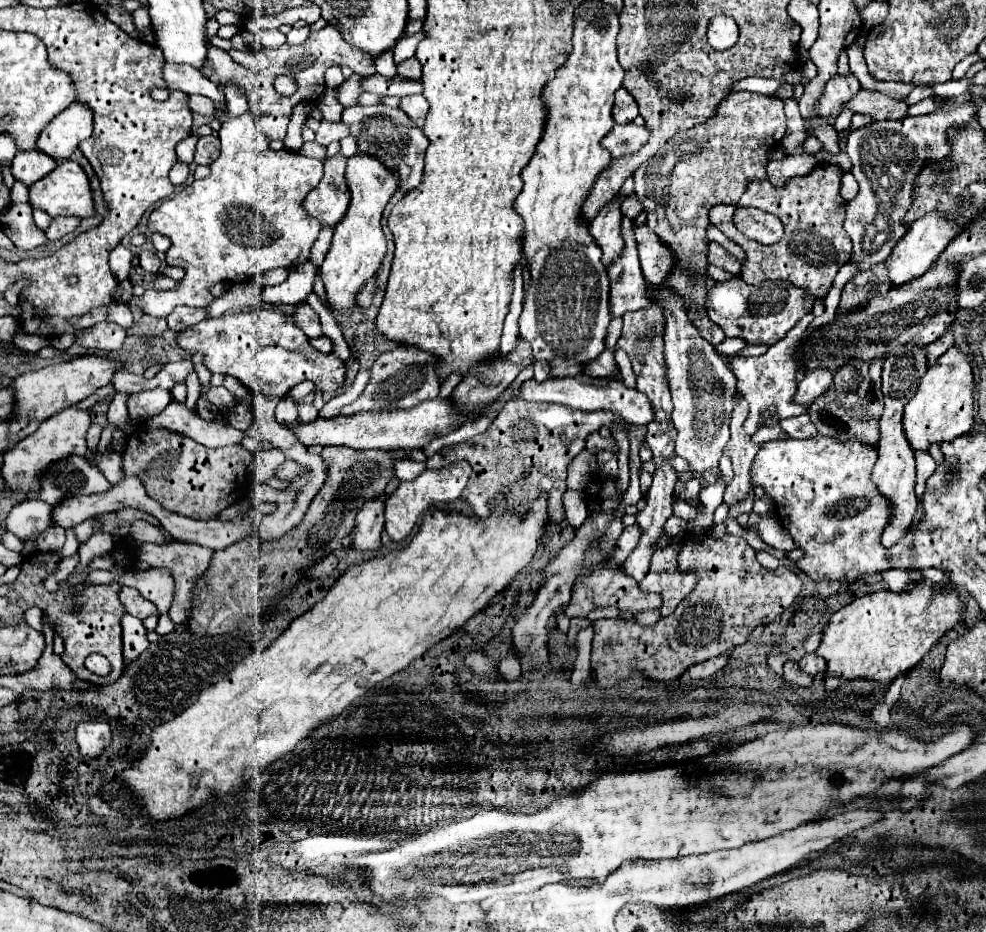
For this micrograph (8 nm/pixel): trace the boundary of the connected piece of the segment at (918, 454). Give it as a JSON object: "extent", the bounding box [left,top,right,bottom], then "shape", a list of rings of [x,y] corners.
{"extent":[912,451,936,523],"shape":[[[915,451],[914,455],[917,470],[915,485],[915,493],[917,497],[917,509],[912,523],[917,523],[920,520],[920,517],[922,517],[923,513],[923,503],[921,499],[925,491],[926,480],[935,471],[936,463],[928,452]]]}

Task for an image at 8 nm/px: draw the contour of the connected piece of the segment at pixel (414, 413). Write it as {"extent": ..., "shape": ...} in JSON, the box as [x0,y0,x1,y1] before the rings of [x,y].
{"extent":[276,397,490,449],"shape":[[[446,397],[426,399],[410,409],[396,409],[396,411],[368,411],[368,413],[354,413],[354,415],[338,415],[332,419],[318,417],[310,423],[300,423],[296,413],[296,403],[292,399],[282,399],[276,407],[276,421],[288,421],[294,425],[294,435],[298,435],[300,443],[304,445],[344,445],[352,449],[424,449],[432,439],[448,435],[450,431],[460,429],[462,425],[474,423],[476,419],[484,417],[490,411],[488,405],[482,411],[460,411],[458,405]]]}

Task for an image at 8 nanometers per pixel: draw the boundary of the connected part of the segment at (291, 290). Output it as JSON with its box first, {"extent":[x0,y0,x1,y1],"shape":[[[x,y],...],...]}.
{"extent":[262,261,316,303],"shape":[[[308,261],[302,267],[294,267],[288,275],[288,279],[274,287],[262,289],[262,299],[268,303],[298,303],[305,301],[314,291],[314,277],[316,267]]]}

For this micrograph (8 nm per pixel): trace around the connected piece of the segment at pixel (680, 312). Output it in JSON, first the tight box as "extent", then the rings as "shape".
{"extent":[654,285,736,475],"shape":[[[654,285],[654,303],[664,309],[664,357],[666,357],[666,377],[672,393],[672,423],[678,431],[674,445],[676,455],[684,457],[692,469],[706,471],[714,469],[718,475],[718,459],[722,449],[730,439],[730,415],[732,415],[732,393],[736,391],[734,373],[716,355],[714,347],[700,337],[698,329],[692,325],[686,313],[684,299],[668,285]]]}

